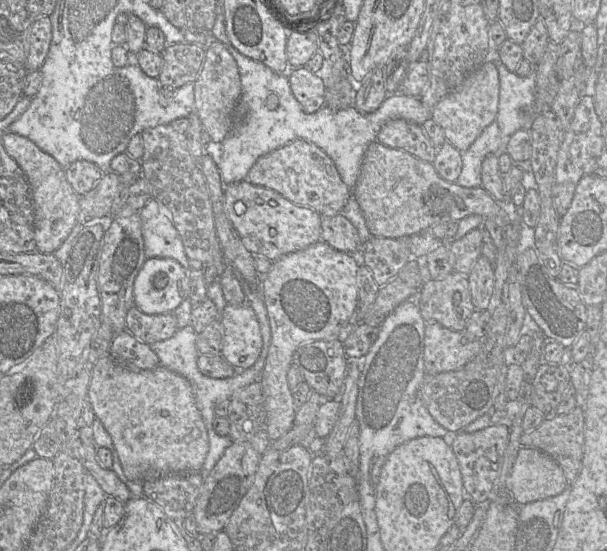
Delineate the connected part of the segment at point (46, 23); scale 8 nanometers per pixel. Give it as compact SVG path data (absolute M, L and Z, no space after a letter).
M50 17L36 20L29 29L29 51L24 67L29 71L40 70L49 51L52 40L52 24Z

